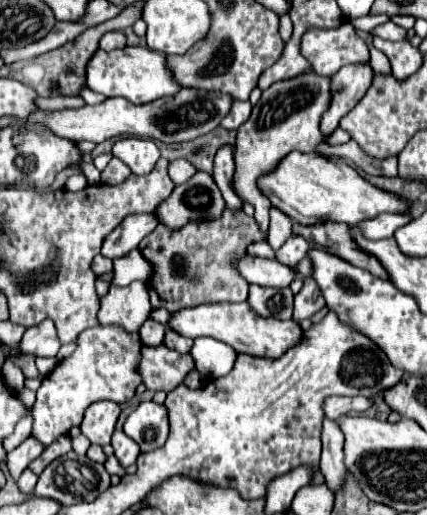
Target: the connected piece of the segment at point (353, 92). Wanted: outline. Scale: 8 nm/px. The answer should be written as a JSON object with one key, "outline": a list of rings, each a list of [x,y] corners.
{"outline":[[[369,63],[345,65],[331,77],[331,105],[321,117],[321,133],[327,139],[337,127],[339,121],[351,107],[365,95],[373,79],[373,69]]]}

